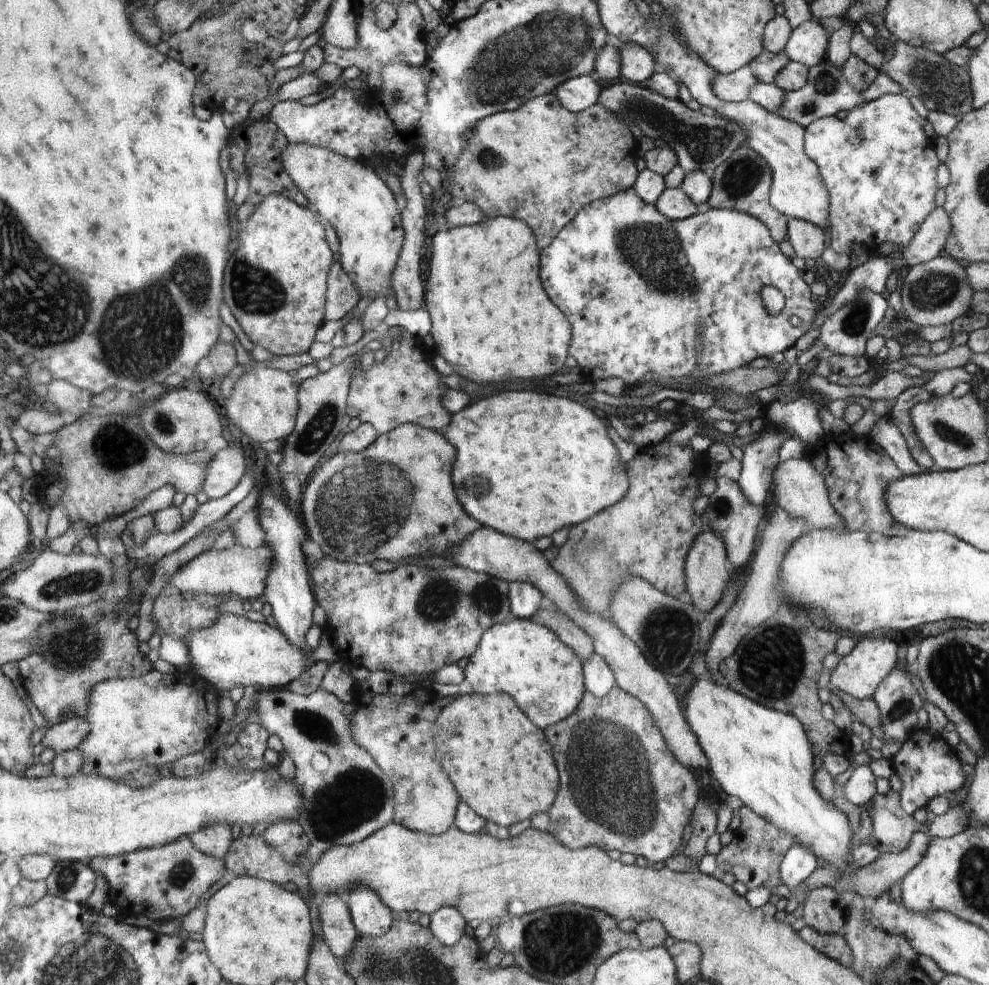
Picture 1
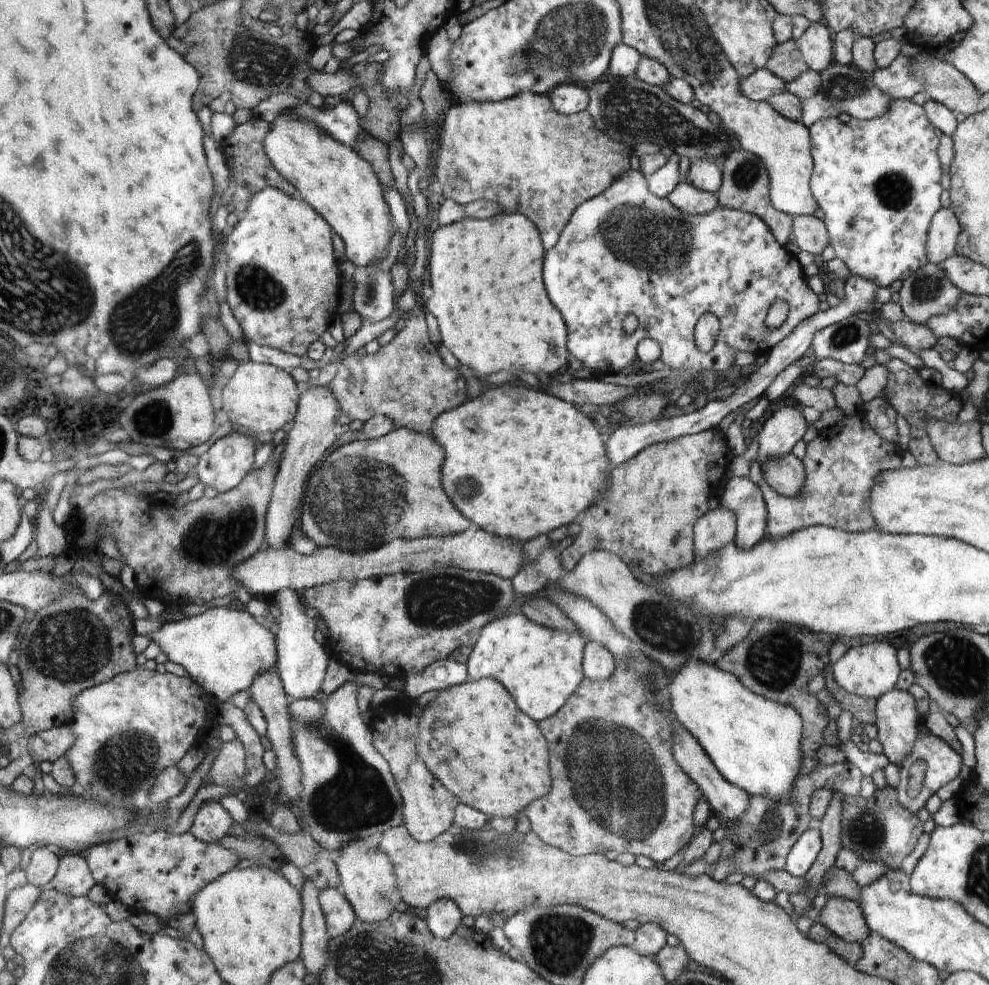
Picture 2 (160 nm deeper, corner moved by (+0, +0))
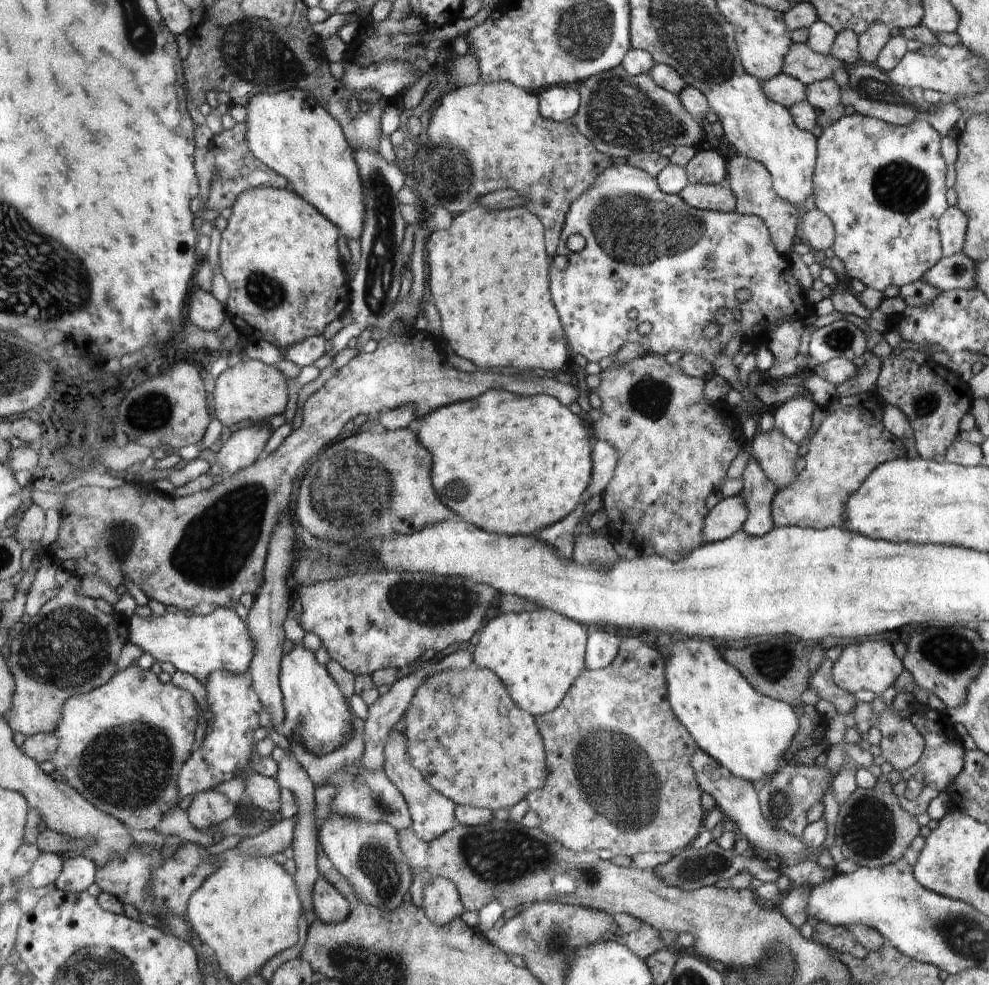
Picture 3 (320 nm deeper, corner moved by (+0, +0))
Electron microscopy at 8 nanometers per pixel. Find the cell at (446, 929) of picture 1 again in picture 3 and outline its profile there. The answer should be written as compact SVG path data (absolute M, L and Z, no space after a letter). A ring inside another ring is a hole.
M435 877L434 881L425 884L422 907L428 918L439 927L465 912L457 886L444 877Z

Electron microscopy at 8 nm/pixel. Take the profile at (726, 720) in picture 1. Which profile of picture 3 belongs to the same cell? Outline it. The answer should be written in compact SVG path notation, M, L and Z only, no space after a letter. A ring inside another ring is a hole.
M692 638L674 641L674 644L676 646L672 646L672 652L668 652L668 658L664 660L670 708L694 737L698 748L725 766L734 776L753 784L764 784L762 779L770 778L782 766L781 756L798 732L799 720L794 709L787 702L755 691L738 670L720 656L720 652L712 644Z

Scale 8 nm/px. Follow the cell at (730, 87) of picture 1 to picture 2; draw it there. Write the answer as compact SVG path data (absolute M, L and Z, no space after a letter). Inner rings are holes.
M760 69L745 79L740 78L740 88L744 96L753 101L766 101L772 95L788 91L786 82L778 78L770 69Z

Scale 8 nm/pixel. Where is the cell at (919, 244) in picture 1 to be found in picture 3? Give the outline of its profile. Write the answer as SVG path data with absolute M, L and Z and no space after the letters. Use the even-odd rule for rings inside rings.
M957 205L949 206L939 218L938 230L944 257L963 252L968 221Z

